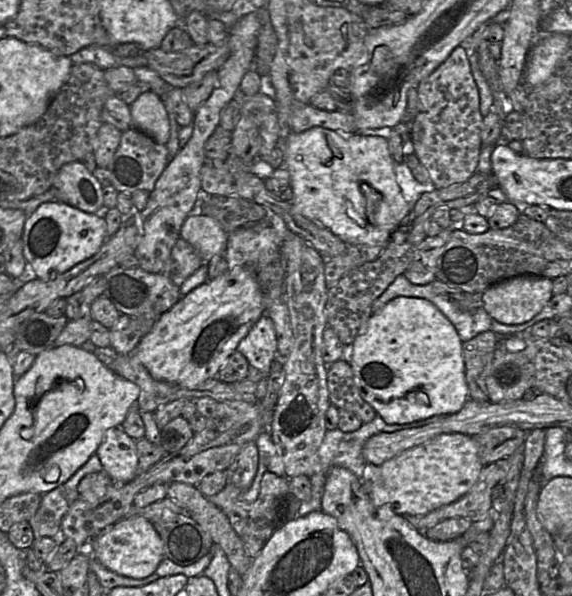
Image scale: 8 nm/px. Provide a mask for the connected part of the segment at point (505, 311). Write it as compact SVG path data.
M521 275L491 285L482 293L483 308L494 320L507 324L522 324L548 304L552 294L552 280L543 276Z

